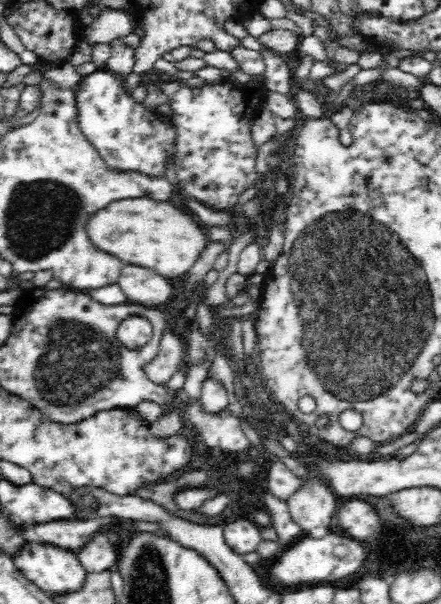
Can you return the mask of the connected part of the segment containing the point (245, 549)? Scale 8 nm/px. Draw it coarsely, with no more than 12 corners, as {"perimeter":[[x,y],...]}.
{"perimeter":[[247,518],[226,523],[227,544],[240,555],[257,550],[260,527]]}

